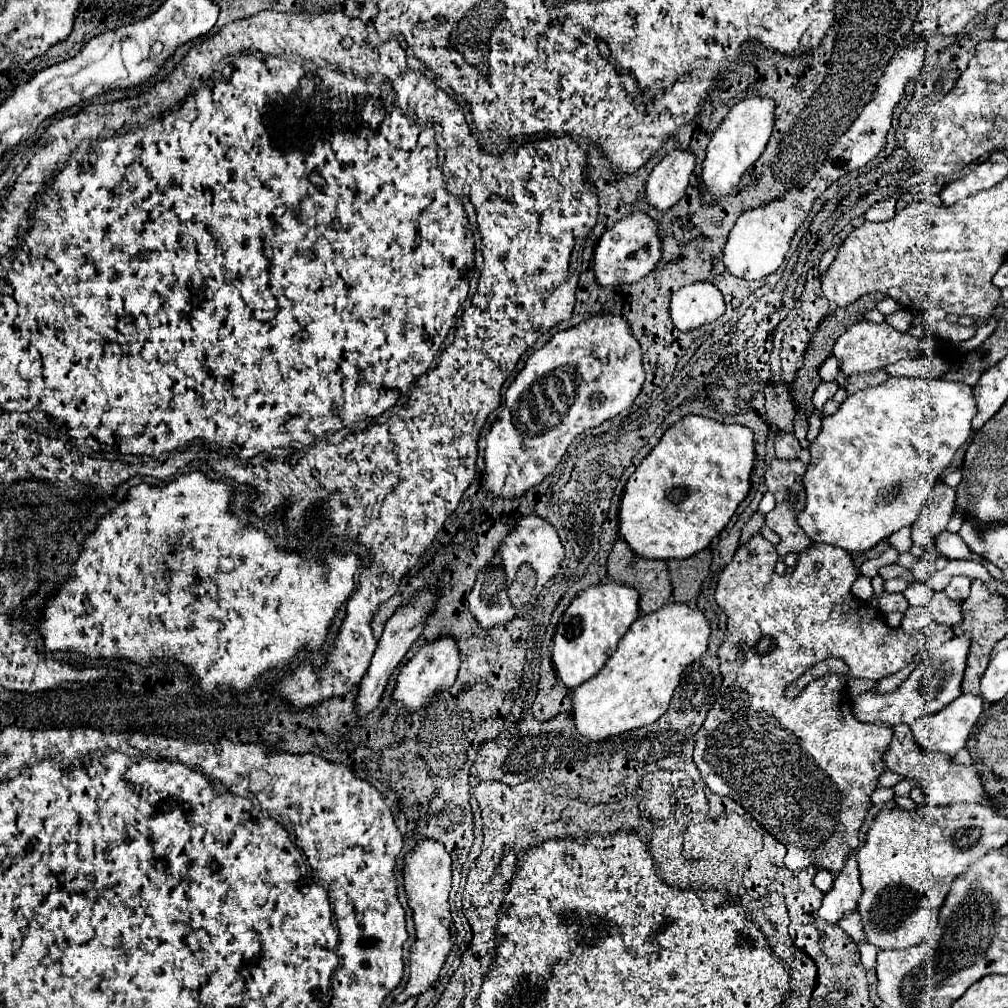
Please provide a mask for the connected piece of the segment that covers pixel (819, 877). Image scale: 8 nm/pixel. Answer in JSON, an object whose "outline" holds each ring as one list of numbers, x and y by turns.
{"outline":[[819,870,817,874,815,874,815,878,813,878,813,884,821,890,821,892,829,892,829,888,833,886,833,874,829,872,829,870]]}

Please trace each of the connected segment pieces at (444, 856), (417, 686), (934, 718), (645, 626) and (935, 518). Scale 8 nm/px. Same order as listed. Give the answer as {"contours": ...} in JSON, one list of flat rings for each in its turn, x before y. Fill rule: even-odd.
{"contours":[[[423,838,417,840,413,850,405,854,403,858,403,880,405,880,405,894,407,902,413,910,413,922,415,922,415,942,411,946,409,956,409,982,405,990,395,998,395,1002,405,1002,411,996,419,996,425,992,439,976,439,970,453,946,453,934,455,926,449,912,449,890,451,890,451,858,441,846,439,840]],[[439,636,439,638,435,638,435,642,423,644,415,652,415,656,401,668,393,700,401,702,407,710,421,708,427,702,427,698,431,698,439,688,453,686,459,664,461,664,461,654,459,654,459,648,457,648,453,636]],[[961,694,945,710,927,714,911,724,915,740,923,748,937,748,949,756,955,756,969,738,983,710,983,700,973,694]],[[669,602,661,610,637,618,627,630,627,634,621,638,619,650,615,650,605,662,603,670,599,670,593,678,589,678,587,682,575,688,571,696,571,704,573,704,571,720,575,724,575,730,591,742,601,742,601,740,607,740,609,736,619,736,623,732,653,724,657,718,665,714,685,666,689,666,693,660,705,654,709,634,711,634,711,628,705,622,705,616,701,614,701,610,697,608,693,610,687,604,679,604,679,602]],[[941,480,933,488,933,494,919,512,919,518,911,524,911,540,923,550,937,546,939,534,945,530,955,508,955,490,945,486]]]}

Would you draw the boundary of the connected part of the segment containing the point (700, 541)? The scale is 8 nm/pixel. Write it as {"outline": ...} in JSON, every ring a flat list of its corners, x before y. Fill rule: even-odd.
{"outline":[[683,416,677,420,635,468,627,480,619,504,619,534,641,558,653,560,685,560,711,544,711,540,727,526,737,506,745,500,751,482,749,474,755,460,753,432,745,426,725,426,705,416]]}

